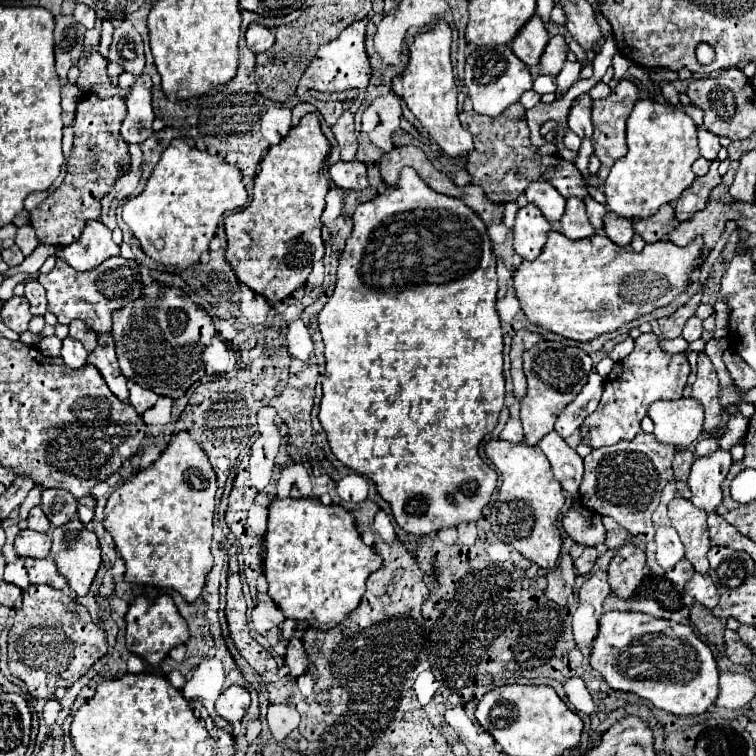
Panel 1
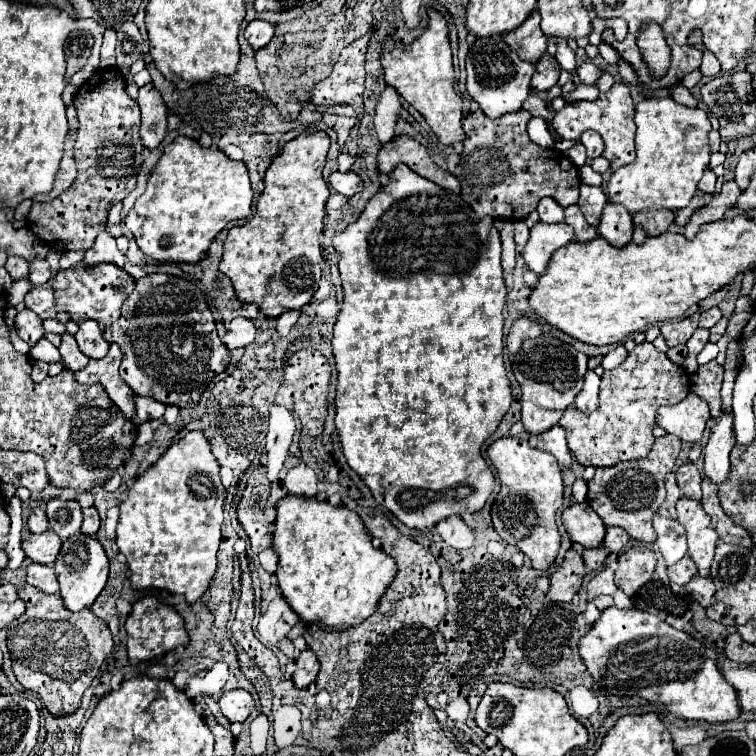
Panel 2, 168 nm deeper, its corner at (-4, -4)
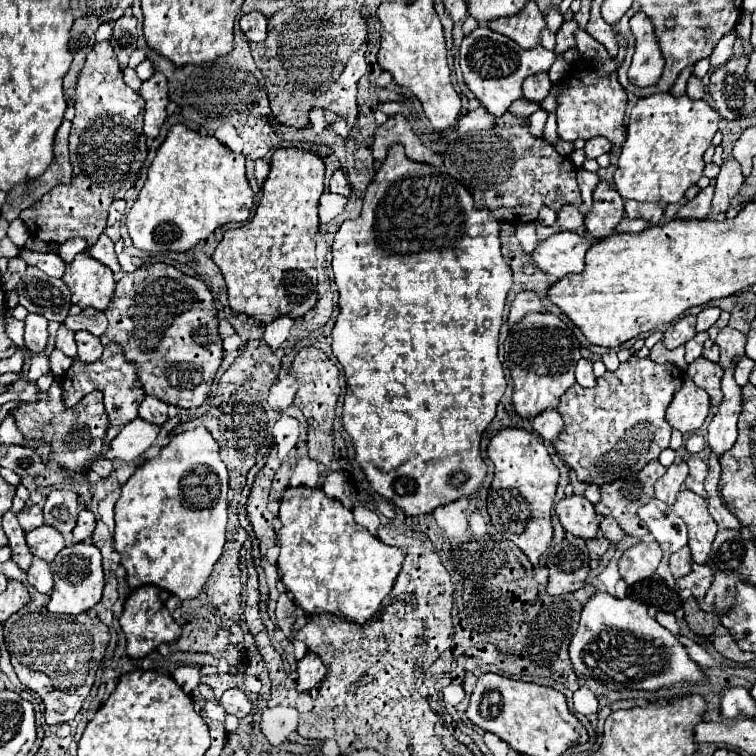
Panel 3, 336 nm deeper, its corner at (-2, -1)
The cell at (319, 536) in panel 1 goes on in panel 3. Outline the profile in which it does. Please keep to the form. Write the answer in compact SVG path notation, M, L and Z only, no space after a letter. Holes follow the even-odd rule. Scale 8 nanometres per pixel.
M288 487L280 501L280 521L282 527L278 531L280 541L280 557L278 571L286 589L294 595L296 605L300 605L306 613L330 613L354 623L366 623L380 607L382 599L392 591L392 585L400 573L404 551L398 547L388 547L368 533L362 525L354 521L354 515L340 501L324 495L322 489L310 487Z

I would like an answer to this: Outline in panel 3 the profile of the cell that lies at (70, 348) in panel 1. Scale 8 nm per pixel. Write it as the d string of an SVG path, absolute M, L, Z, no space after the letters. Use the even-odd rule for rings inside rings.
M60 325L58 333L56 333L56 347L58 347L64 355L76 359L76 353L78 353L78 351L76 351L76 341L74 341L74 331L70 331L70 329L66 329L64 325Z

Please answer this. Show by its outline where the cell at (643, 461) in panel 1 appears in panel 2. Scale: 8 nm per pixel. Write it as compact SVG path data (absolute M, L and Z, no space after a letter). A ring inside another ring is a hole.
M668 434L656 438L650 456L644 460L620 462L610 468L598 468L594 480L588 486L588 504L592 506L594 512L598 512L598 516L606 526L620 526L634 540L654 542L656 532L652 528L652 516L664 502L666 496L664 476L674 468L678 454L680 454L680 438Z

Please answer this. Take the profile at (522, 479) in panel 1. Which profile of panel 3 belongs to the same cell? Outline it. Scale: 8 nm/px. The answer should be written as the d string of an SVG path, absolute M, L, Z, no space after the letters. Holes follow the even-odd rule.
M502 429L488 445L488 457L494 463L494 481L488 491L488 513L492 525L502 537L514 541L530 563L538 563L552 541L552 503L558 487L558 469L554 467L546 445L524 429Z

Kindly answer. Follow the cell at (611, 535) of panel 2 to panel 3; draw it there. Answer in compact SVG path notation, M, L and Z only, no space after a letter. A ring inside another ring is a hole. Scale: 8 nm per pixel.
M604 517L602 521L600 521L600 531L602 531L602 535L608 539L608 541L612 541L612 543L618 543L618 541L622 541L624 539L624 531L618 527L618 523L614 521L614 519L610 519L610 517Z

